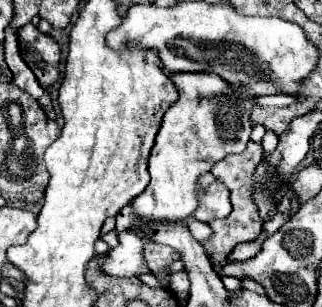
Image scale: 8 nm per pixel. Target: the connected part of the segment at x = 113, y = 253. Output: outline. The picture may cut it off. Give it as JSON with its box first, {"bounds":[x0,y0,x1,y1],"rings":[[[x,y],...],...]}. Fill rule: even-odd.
{"bounds":[100,230,148,276],"rings":[[[130,230],[120,232],[118,236],[120,244],[104,254],[104,264],[100,264],[100,270],[108,272],[108,276],[140,276],[148,272],[142,256],[142,248],[148,240]]]}

